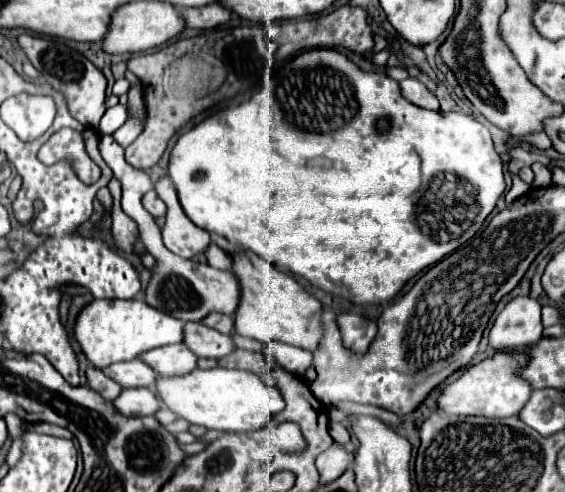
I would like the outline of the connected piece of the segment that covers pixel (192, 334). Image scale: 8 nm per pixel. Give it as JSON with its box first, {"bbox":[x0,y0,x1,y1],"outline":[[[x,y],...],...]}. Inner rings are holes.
{"bbox":[183,322,235,358],"outline":[[[187,322],[183,344],[199,358],[221,358],[235,350],[235,344],[227,334],[203,326],[203,322]]]}

